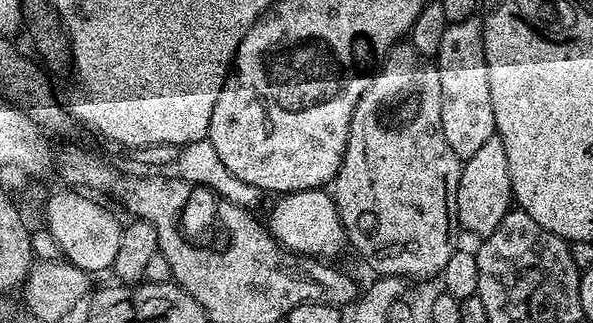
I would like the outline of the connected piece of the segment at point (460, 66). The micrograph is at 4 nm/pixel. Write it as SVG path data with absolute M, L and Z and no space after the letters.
M467 19L447 24L444 39L436 54L436 64L440 75L442 92L442 110L440 123L448 147L465 163L488 139L496 135L494 116L492 115L492 91L488 87L488 63L484 55L482 22Z

